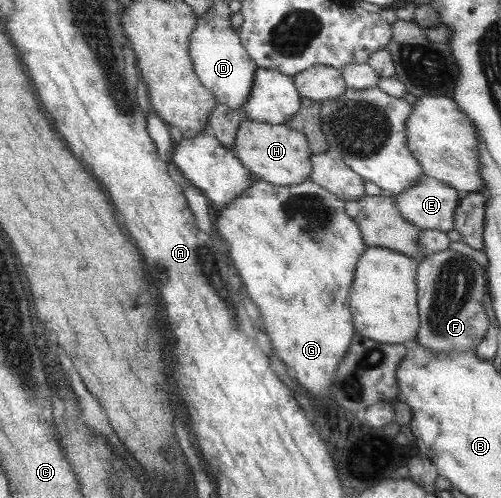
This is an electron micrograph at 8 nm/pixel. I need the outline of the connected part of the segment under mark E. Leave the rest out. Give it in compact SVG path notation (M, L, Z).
M422 174L416 185L392 196L404 219L417 225L420 229L447 233L455 228L455 211L462 195L459 190L454 189L451 185Z

